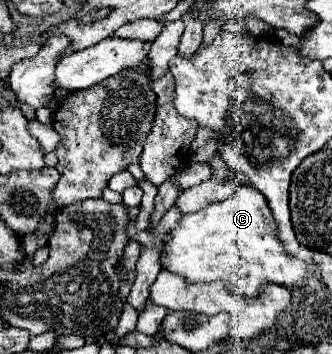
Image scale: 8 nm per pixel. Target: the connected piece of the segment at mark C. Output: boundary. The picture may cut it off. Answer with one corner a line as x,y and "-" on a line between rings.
249,185
239,187
231,197
211,203
197,213
183,215
179,227
171,229
169,235
171,239
165,241
159,263
191,283
225,281
235,293
255,297
261,285
277,283
291,287
307,275
305,261
285,255
281,241
277,241
277,227
265,197

